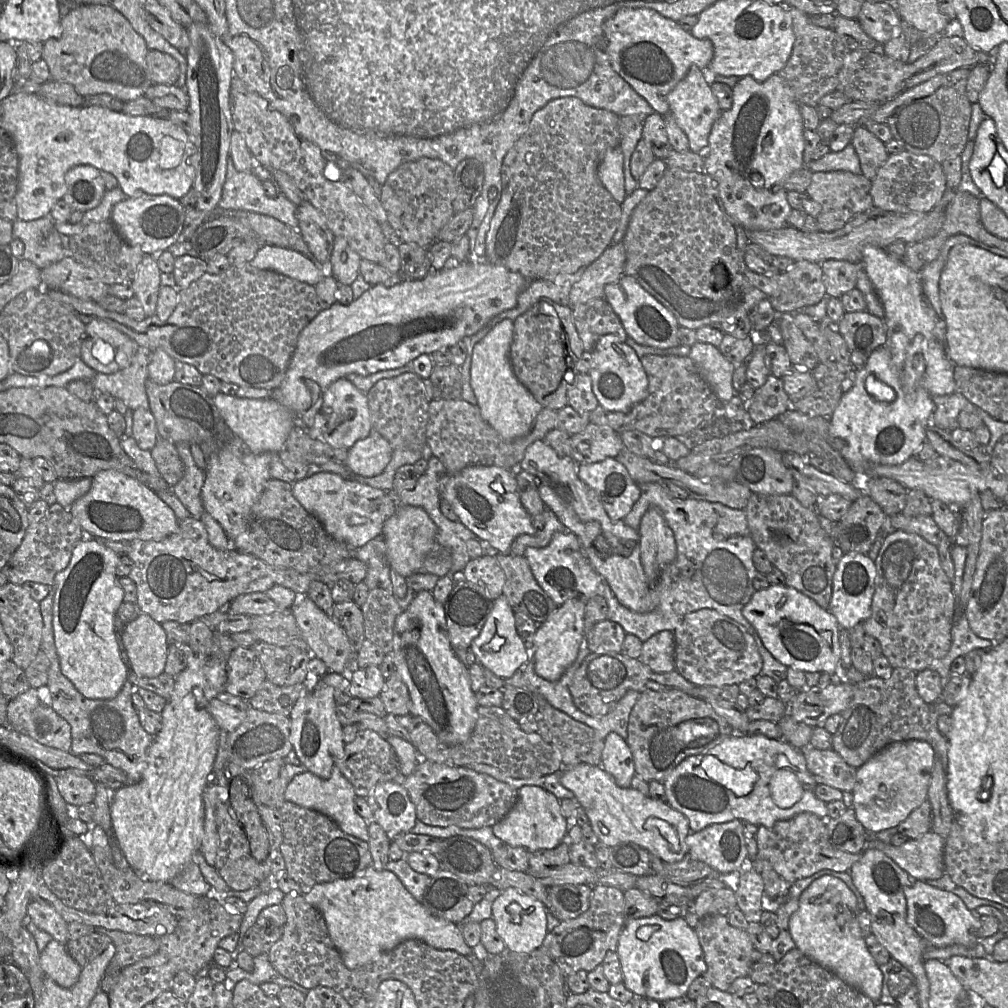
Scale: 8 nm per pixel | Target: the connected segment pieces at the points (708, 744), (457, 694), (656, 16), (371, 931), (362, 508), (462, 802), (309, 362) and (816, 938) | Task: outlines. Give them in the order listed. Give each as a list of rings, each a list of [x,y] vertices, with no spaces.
[[[648,690],[640,693],[630,712],[626,742],[633,755],[635,775],[648,783],[663,782],[684,759],[707,752],[734,733],[704,699],[679,690]]]
[[[419,591],[406,611],[395,620],[392,654],[395,671],[408,688],[410,714],[420,717],[435,732],[441,742],[458,745],[466,742],[478,719],[478,702],[471,688],[466,667],[453,652],[443,604],[429,591]]]
[[[622,7],[604,22],[606,52],[614,71],[620,75],[659,115],[670,111],[668,94],[684,79],[692,66],[707,71],[713,44],[698,39],[678,22],[649,8]]]
[[[369,866],[356,877],[316,884],[302,896],[321,913],[331,941],[350,970],[376,960],[409,939],[420,940],[438,950],[455,951],[465,957],[472,953],[459,925],[431,915],[388,870],[377,871]]]
[[[320,472],[291,484],[292,494],[302,507],[314,515],[332,537],[356,549],[382,534],[384,522],[398,509],[393,493],[373,488],[341,476]]]
[[[420,759],[403,787],[415,806],[417,818],[427,825],[439,827],[492,827],[509,813],[518,799],[518,790],[487,774],[426,759]]]
[[[485,260],[466,261],[460,264],[452,263],[439,271],[432,271],[429,275],[422,279],[404,280],[403,282],[391,287],[374,285],[348,305],[342,305],[336,302],[330,308],[321,310],[302,330],[290,359],[285,378],[281,385],[277,389],[273,390],[274,396],[272,398],[276,399],[280,404],[288,408],[295,415],[297,418],[297,425],[302,425],[302,422],[304,422],[306,427],[311,427],[315,415],[322,406],[325,391],[338,379],[344,378],[348,374],[368,376],[379,371],[400,368],[412,362],[421,354],[433,354],[434,351],[438,351],[442,348],[450,348],[461,341],[464,337],[477,333],[486,326],[492,318],[499,315],[501,312],[514,308],[517,305],[519,294],[529,282],[530,281],[524,278],[521,274],[512,272],[503,266],[494,265]]]
[[[823,875],[800,895],[798,909],[789,919],[789,930],[796,947],[804,955],[878,1003],[883,974],[866,946],[859,912],[858,900],[845,882]]]

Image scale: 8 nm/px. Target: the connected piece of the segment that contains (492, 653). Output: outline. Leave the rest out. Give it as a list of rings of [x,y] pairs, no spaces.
[[[504,594],[494,600],[493,608],[471,648],[479,664],[504,680],[512,677],[528,660],[527,649],[516,629],[514,612]]]

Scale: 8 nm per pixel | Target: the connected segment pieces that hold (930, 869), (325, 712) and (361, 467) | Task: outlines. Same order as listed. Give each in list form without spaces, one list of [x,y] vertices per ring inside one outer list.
[[[928,831],[920,838],[909,839],[900,846],[886,844],[874,836],[868,837],[866,848],[876,848],[895,861],[917,880],[938,879],[945,873],[945,840]]]
[[[318,679],[311,680],[308,685],[310,689],[298,699],[289,715],[290,742],[307,771],[322,779],[329,779],[332,767],[344,755],[343,726],[336,714],[333,688],[319,683]]]
[[[372,432],[358,440],[348,450],[344,464],[355,474],[364,477],[379,475],[390,462],[394,449],[379,433]]]

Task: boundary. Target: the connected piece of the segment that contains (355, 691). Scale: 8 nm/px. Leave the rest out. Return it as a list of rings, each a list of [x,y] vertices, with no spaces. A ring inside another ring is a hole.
[[[350,666],[348,676],[352,698],[369,699],[378,697],[385,684],[385,679],[378,666],[369,666],[367,668]]]

